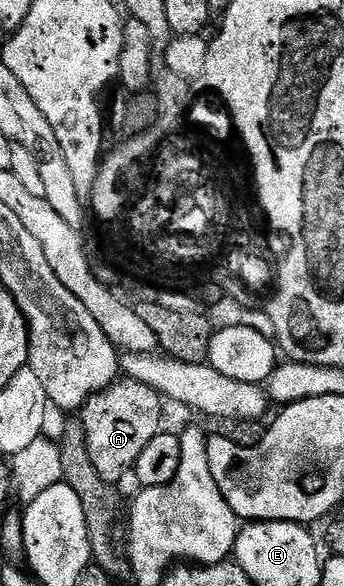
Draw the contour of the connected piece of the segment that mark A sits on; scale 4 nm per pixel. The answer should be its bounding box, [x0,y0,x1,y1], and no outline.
[82,377,164,485]

